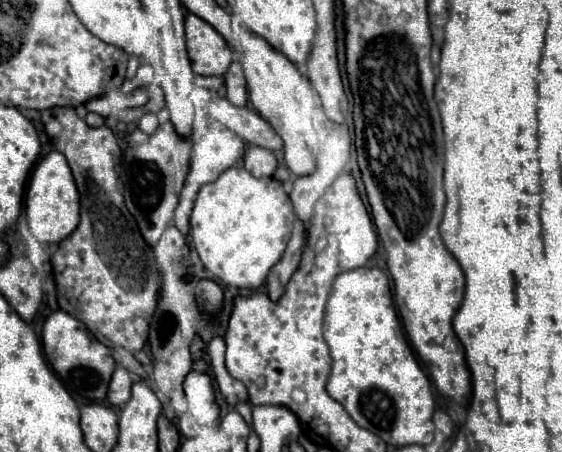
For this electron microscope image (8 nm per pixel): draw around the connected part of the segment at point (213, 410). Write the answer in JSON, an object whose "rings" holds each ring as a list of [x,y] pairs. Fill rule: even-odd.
{"rings":[[[200,341],[192,347],[196,357],[196,369],[186,377],[184,391],[190,403],[190,413],[198,419],[198,423],[214,423],[218,417],[218,407],[214,403],[214,391],[210,385],[210,377],[204,375],[204,363],[200,361]]]}

